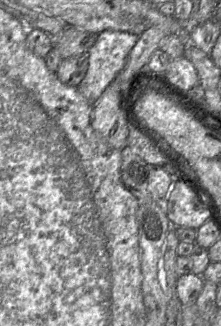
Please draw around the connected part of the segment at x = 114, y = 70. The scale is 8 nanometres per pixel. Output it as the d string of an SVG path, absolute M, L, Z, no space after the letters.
M105 30L96 36L94 44L88 49L87 71L77 86L79 92L94 104L101 96L106 87L114 80L116 75L123 69L128 54L138 41L139 35L130 32Z

